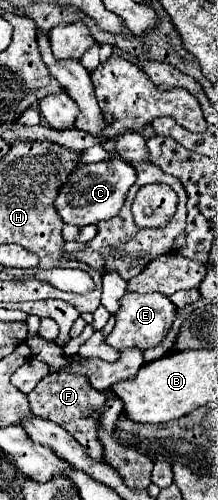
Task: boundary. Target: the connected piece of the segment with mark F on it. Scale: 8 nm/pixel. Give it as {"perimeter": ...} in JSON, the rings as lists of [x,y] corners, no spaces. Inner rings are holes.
{"perimeter":[[[50,373],[36,386],[34,391],[28,393],[30,409],[34,415],[50,419],[66,429],[94,461],[104,461],[102,457],[102,443],[98,439],[98,419],[106,405],[106,393],[92,387],[88,377],[84,375],[70,375],[70,373]]]}

